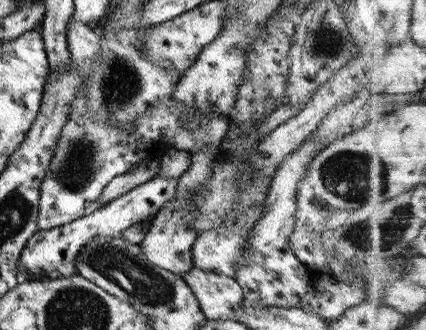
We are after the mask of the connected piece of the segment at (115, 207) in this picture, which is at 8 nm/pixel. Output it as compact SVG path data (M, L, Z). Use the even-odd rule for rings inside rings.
M155 175L146 183L130 189L127 193L99 207L89 215L83 215L59 227L37 231L22 246L17 259L18 271L23 275L24 280L45 280L77 274L74 260L84 244L92 241L96 235L106 237L106 239L120 238L122 231L130 225L151 219L164 203L174 197L178 181L180 181L180 177L174 179Z

